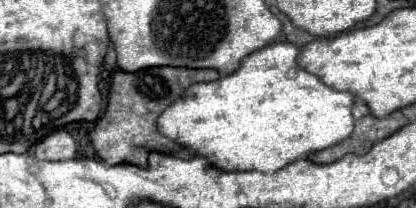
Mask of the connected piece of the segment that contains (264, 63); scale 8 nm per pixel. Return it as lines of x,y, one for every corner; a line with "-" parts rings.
274,42
274,44
268,44
266,48
246,56
242,60
242,66
230,74
230,76
224,76
220,80
214,80
214,82
198,82
198,84
192,84
182,98
178,98
170,108
166,108
166,112
162,112
162,116
158,116
158,130
168,136
170,140
194,150
196,154
204,156
210,160
210,164
214,164
216,168
222,168
222,170
230,170
230,172
236,172
236,170
258,170
258,172
276,172
280,170
282,166
298,160
298,158
306,158
308,154
312,152
318,152
318,150
324,150
324,148
330,148
338,142
342,142
344,138
348,138
354,130
354,118
352,118
352,104
354,104
354,94
350,92
340,92
340,90
334,90
330,86
326,86
318,76
306,72
304,68
298,66
296,58
298,58
300,50
298,46
290,44
290,42

